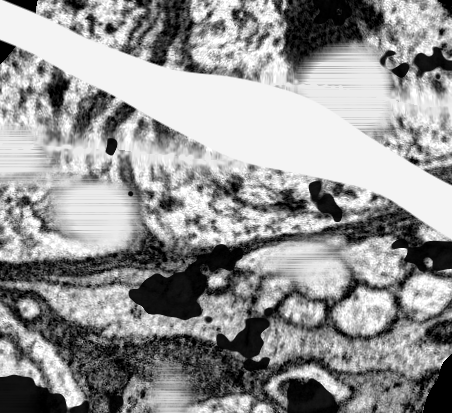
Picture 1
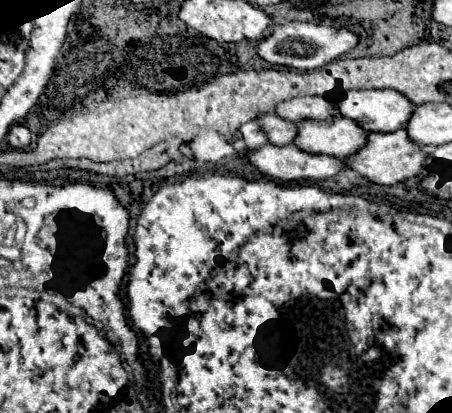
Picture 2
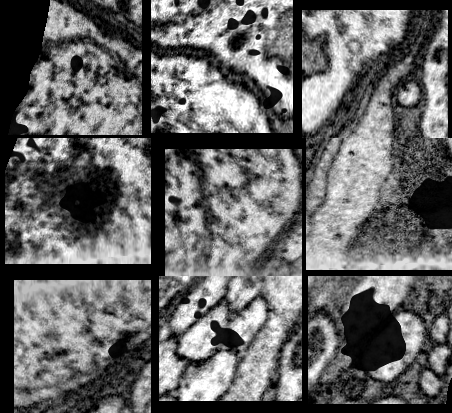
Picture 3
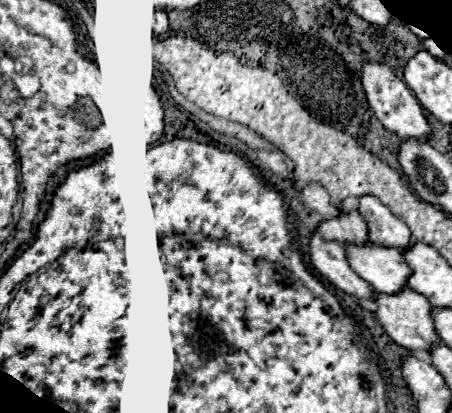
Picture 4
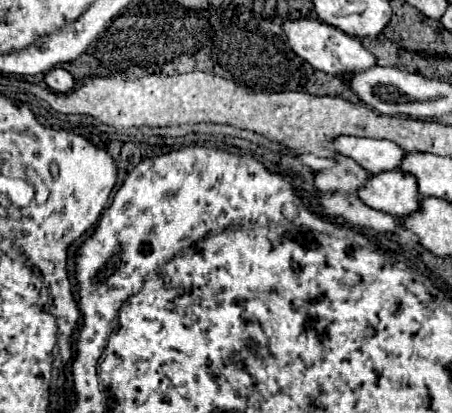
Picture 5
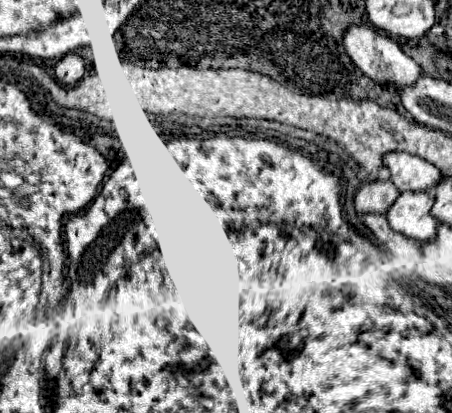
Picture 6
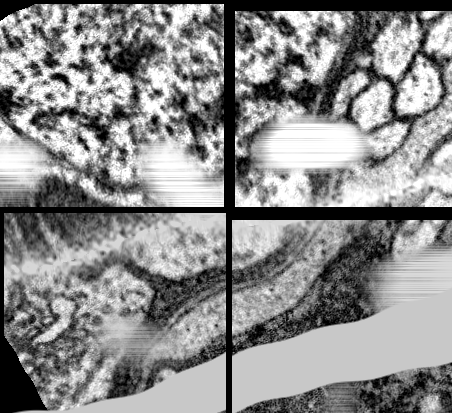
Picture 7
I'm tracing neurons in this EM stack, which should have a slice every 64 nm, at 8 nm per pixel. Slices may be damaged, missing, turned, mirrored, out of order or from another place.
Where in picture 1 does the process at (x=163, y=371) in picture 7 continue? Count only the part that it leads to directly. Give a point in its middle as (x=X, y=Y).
(x=28, y=308)

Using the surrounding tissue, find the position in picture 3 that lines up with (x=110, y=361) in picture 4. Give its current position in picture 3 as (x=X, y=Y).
(x=60, y=149)

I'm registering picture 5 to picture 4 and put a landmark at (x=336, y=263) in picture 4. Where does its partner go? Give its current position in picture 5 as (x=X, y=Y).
(x=339, y=202)

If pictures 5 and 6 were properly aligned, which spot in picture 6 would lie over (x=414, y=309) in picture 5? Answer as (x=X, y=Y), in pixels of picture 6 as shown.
(x=405, y=330)

